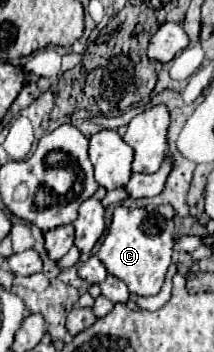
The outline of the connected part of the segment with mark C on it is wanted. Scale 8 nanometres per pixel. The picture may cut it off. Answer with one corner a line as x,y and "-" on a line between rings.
117,206
97,256
109,274
121,278
127,284
131,294
155,296
165,282
173,256
173,244
173,222
165,220
159,212

